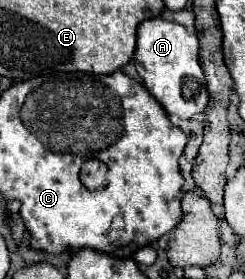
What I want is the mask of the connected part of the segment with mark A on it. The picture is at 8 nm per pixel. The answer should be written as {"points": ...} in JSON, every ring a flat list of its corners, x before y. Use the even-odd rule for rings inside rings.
{"points":[[161,17,143,21,137,29,137,47,133,59,139,77,165,113,177,115,179,119,191,119,195,113,201,113,207,107,209,95,205,75,199,65,199,41,197,35,187,31,183,25,165,21]]}

